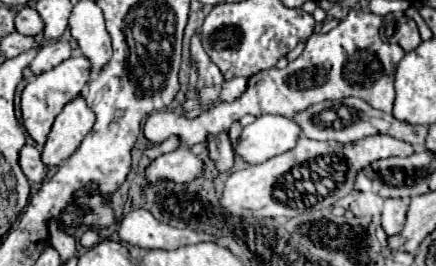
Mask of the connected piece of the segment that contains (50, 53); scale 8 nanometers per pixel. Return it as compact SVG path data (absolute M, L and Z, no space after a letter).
M56 41L56 43L50 43L50 45L42 45L38 55L30 63L30 69L36 75L40 75L40 73L56 67L58 63L62 63L64 59L70 59L70 57L72 57L72 47L66 41Z

